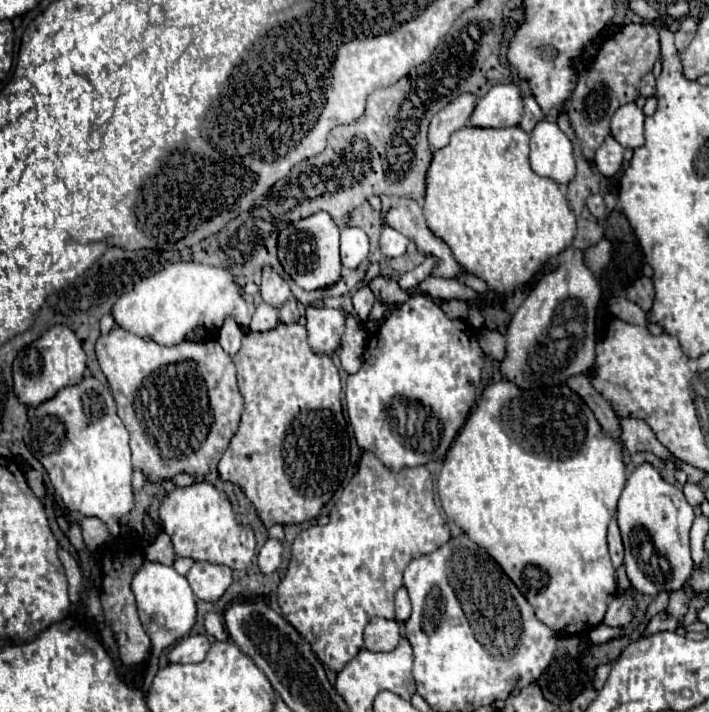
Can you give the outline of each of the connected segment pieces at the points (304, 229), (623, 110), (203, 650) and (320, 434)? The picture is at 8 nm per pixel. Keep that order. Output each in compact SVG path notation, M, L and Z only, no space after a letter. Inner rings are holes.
M317 212L283 228L277 238L277 256L283 270L303 290L333 286L341 278L339 262L339 228L327 212Z
M633 102L621 106L611 120L611 134L623 148L639 148L643 138L643 120L645 114L641 108L637 108Z
M189 636L183 638L177 646L173 646L167 654L171 664L177 662L201 662L209 650L209 640L205 636Z
M279 322L277 328L267 332L247 332L233 362L237 366L245 410L237 434L217 466L219 478L241 488L267 528L273 524L301 524L317 518L343 482L349 466L349 434L341 410L341 380L331 356L311 350L307 328L299 322Z

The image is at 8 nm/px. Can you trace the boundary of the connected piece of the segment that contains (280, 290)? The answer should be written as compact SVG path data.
M265 268L263 270L263 284L261 284L261 298L265 304L279 310L287 300L293 298L293 294L291 294L287 282L277 272L273 272L271 268Z

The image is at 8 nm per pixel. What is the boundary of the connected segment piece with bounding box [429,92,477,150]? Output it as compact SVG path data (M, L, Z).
M465 92L451 100L443 110L439 110L429 126L429 144L433 150L443 148L449 142L449 136L471 122L473 108L477 104L477 96Z

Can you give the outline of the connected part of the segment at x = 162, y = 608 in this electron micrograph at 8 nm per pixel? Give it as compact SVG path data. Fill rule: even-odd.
M143 560L143 566L133 574L131 590L135 594L139 618L143 622L145 632L149 634L155 652L161 652L163 648L175 644L179 638L183 638L195 624L197 608L193 590L185 576L177 574L171 566Z

